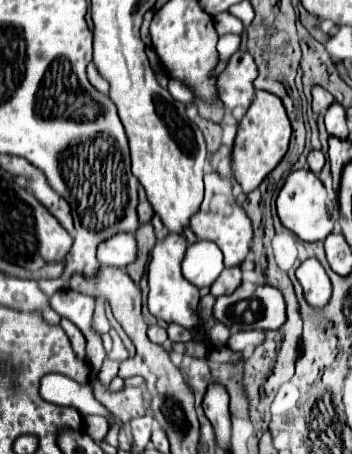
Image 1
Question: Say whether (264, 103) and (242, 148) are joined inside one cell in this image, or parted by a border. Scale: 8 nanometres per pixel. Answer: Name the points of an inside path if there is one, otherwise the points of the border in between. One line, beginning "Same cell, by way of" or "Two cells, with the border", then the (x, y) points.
Same cell, by way of (253, 132), (241, 138)

